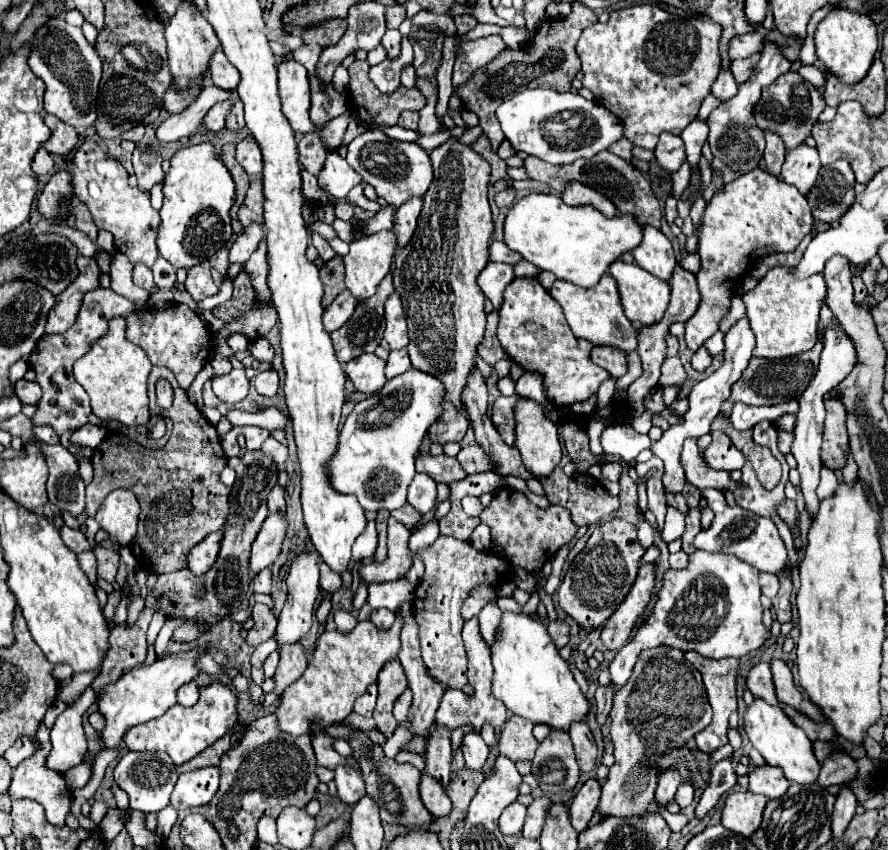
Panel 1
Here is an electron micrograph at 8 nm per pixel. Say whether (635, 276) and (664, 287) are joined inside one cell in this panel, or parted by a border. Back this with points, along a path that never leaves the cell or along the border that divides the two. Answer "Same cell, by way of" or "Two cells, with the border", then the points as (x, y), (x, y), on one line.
Same cell, by way of (649, 279)

